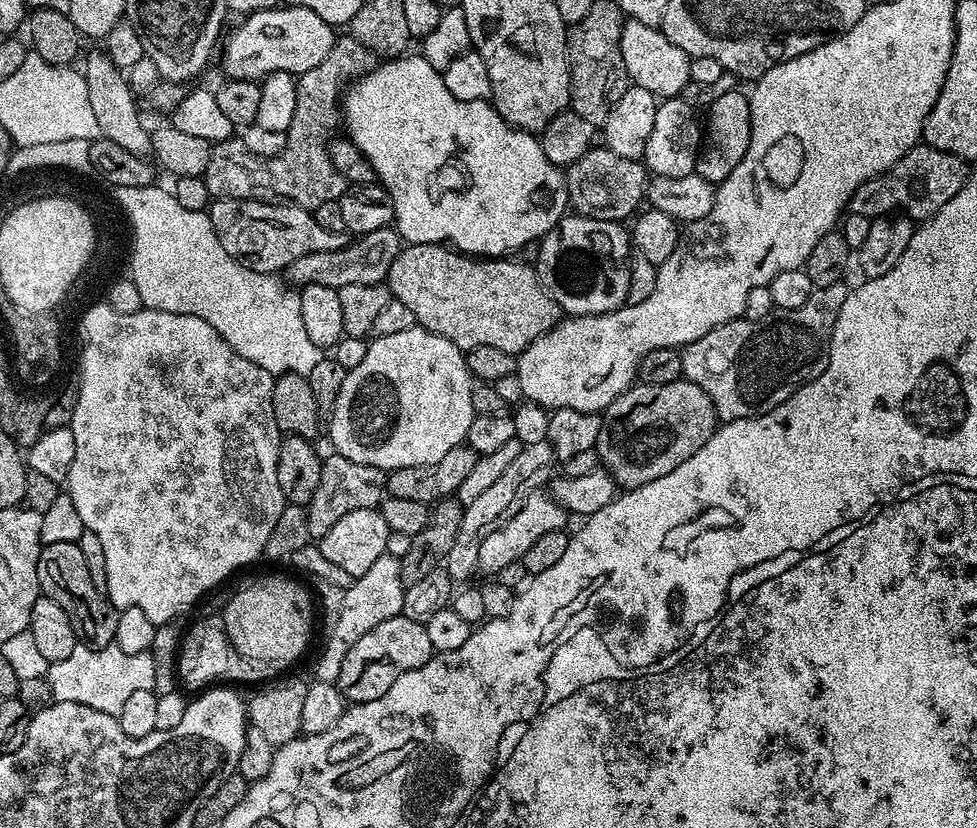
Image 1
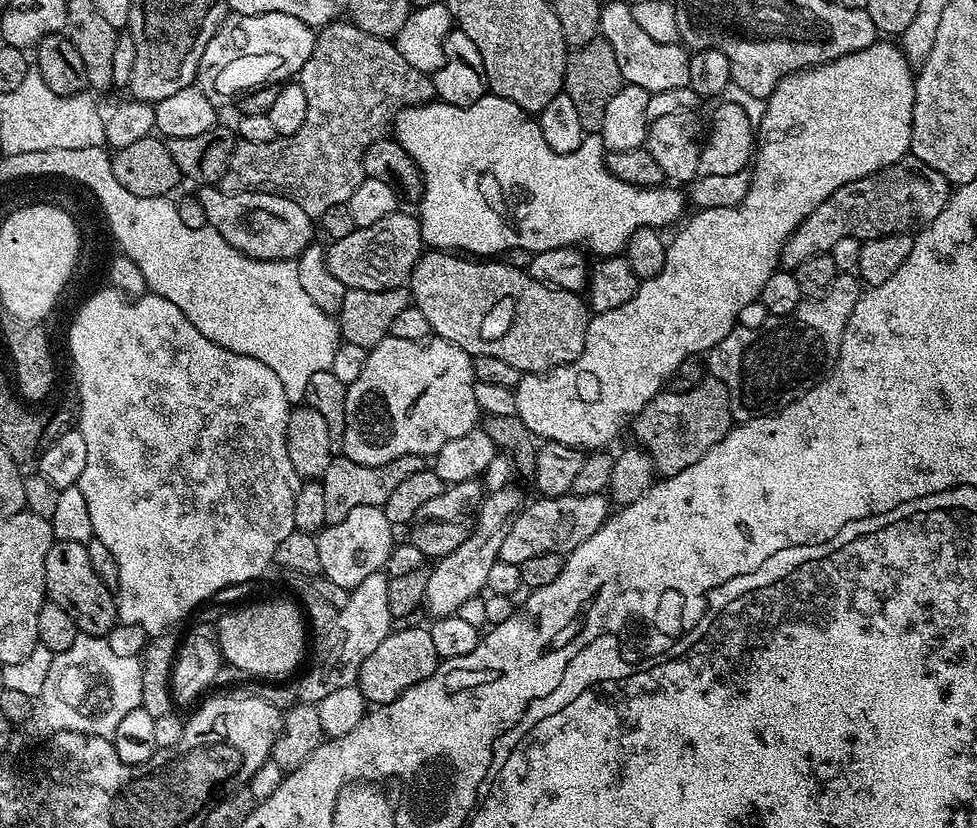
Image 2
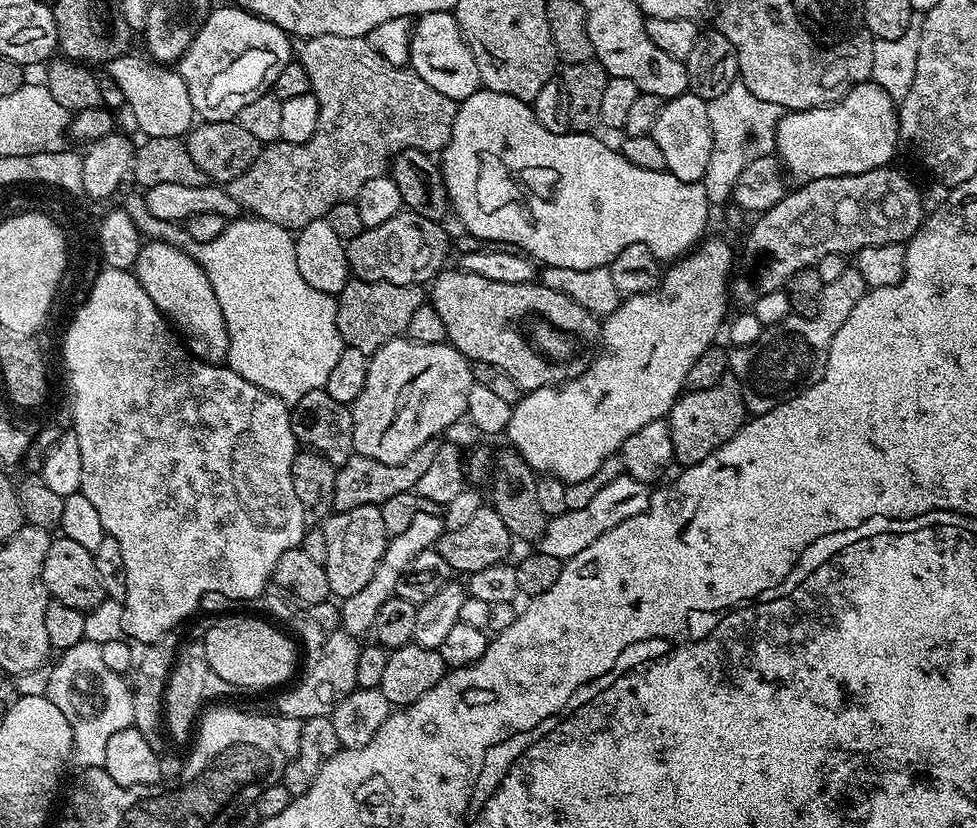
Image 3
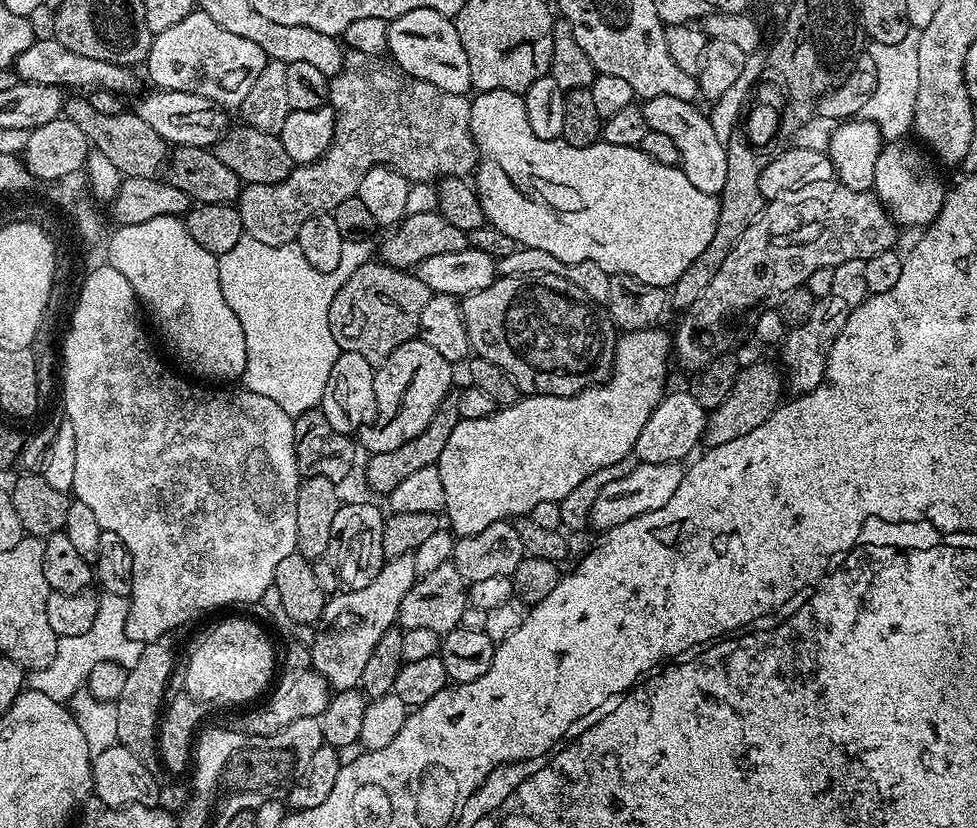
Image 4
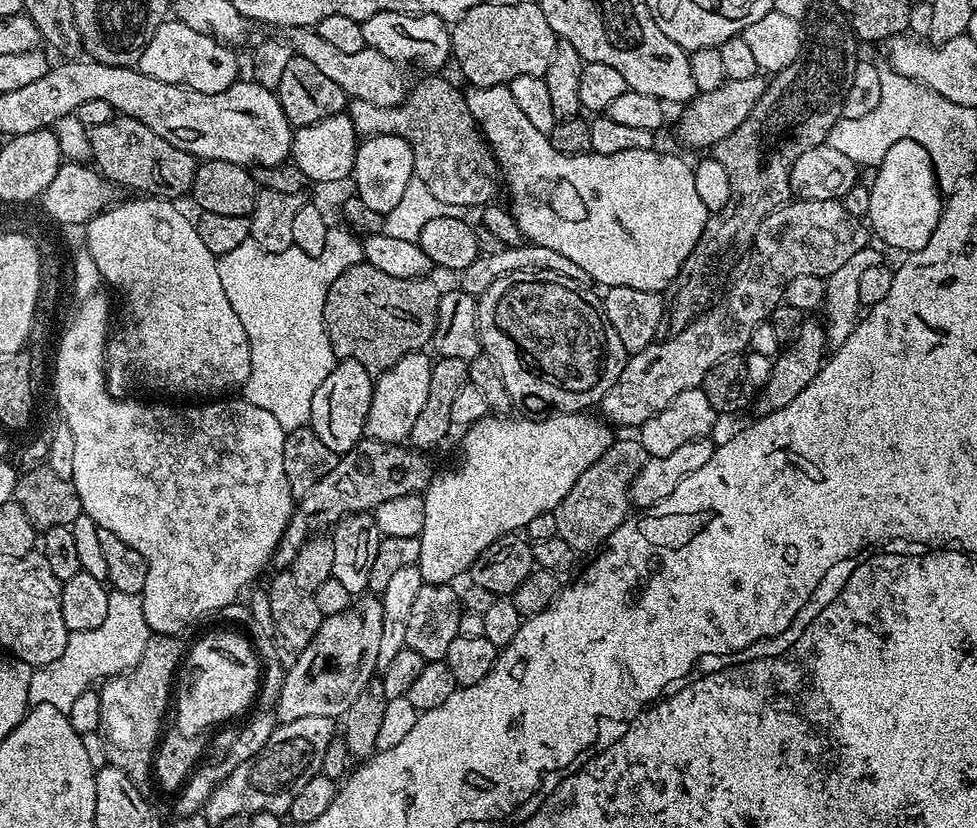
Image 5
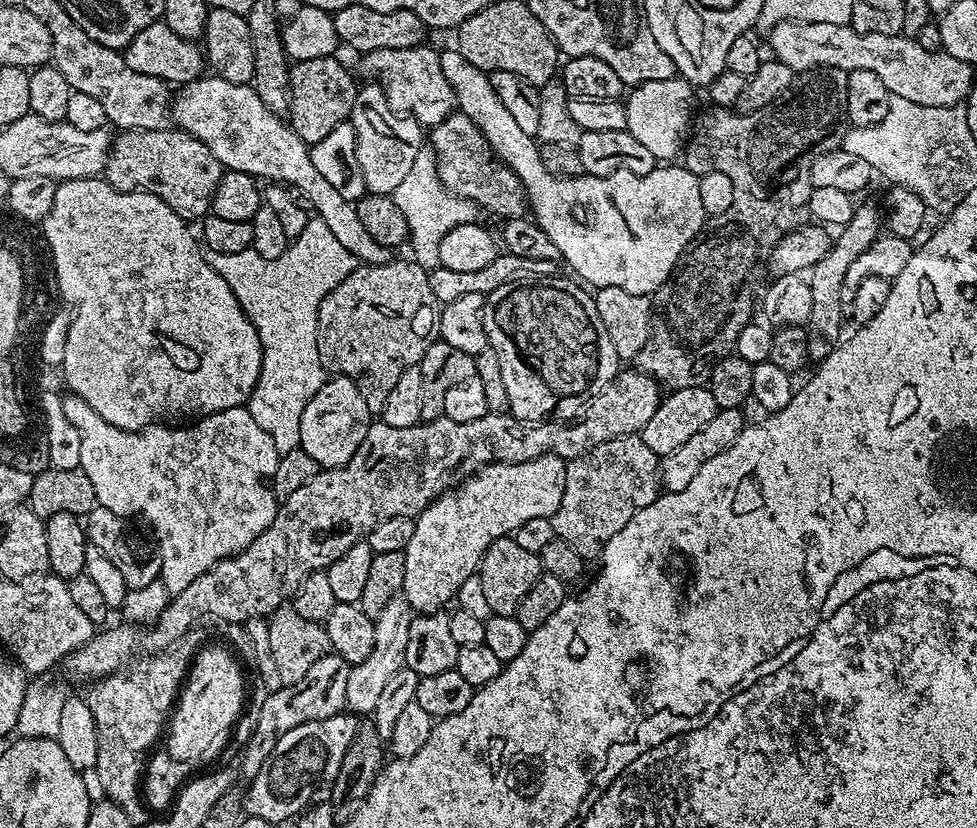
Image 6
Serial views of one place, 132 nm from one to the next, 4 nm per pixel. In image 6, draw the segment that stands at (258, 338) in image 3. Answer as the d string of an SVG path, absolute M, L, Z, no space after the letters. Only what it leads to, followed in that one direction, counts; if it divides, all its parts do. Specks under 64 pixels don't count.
M319 222L295 237L278 258L262 258L252 248L238 250L238 254L205 251L204 257L226 278L226 286L234 290L262 346L262 370L246 405L248 413L274 438L279 452L299 448L302 410L322 390L326 379L318 354L318 310L326 294L334 291L358 267L358 262L334 238L330 226Z

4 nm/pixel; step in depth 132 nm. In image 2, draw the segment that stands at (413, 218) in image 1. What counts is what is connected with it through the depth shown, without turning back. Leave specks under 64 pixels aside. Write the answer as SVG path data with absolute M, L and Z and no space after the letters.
M491 94L484 95L478 102L474 102L473 104L469 104L467 108L460 108L457 104L446 104L443 102L425 102L423 104L414 104L411 106L405 106L401 108L400 112L396 116L394 121L394 132L396 128L396 133L394 133L394 139L396 143L401 144L406 150L406 154L408 157L420 167L420 175L422 177L422 195L420 198L420 203L418 205L418 219L420 221L420 236L424 240L425 245L429 249L432 250L459 250L464 254L475 254L480 258L488 258L491 252L500 252L500 254L507 253L510 248L525 248L526 250L530 250L534 254L537 252L545 252L546 250L550 250L551 248L567 248L569 246L585 246L584 244L588 244L587 251L589 253L597 252L597 257L607 258L610 256L615 256L617 254L623 253L625 251L627 242L631 236L640 228L655 228L657 230L664 230L664 227L667 224L672 224L676 219L679 218L680 215L684 212L684 200L686 204L686 196L684 196L680 192L675 192L674 189L668 188L672 186L664 186L664 187L637 187L636 184L628 184L626 181L620 180L618 177L614 176L611 170L608 169L606 163L606 149L604 147L604 141L600 139L599 135L596 134L588 134L585 135L584 141L580 143L578 146L578 150L576 152L571 152L570 154L558 154L554 150L550 150L550 146L546 142L546 138L542 138L542 130L540 129L539 123L529 113L525 112L523 108L519 108L514 102L510 102L506 98L502 98L501 96L494 96Z

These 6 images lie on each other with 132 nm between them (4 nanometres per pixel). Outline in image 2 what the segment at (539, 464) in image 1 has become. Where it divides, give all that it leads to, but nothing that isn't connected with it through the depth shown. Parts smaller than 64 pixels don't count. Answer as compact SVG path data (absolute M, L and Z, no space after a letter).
M509 486L485 495L483 502L480 503L480 511L474 516L476 528L474 524L474 531L469 533L468 540L462 542L462 546L458 546L458 550L441 556L431 565L423 603L423 607L428 608L429 617L443 618L457 615L462 602L466 602L466 598L474 598L485 591L486 578L490 575L490 566L496 564L497 557L495 555L480 556L480 552L486 551L488 543L503 528L505 531L509 527L510 521L521 511L521 508L520 492L516 486Z

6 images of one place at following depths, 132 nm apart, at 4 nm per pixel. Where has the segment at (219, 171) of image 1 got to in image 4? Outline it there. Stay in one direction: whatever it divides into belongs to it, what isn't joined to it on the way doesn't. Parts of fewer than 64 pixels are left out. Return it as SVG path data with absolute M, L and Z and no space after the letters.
M349 51L344 57L344 67L329 79L328 104L336 111L336 137L320 160L295 165L291 174L280 182L244 184L240 189L238 207L245 233L258 242L266 242L266 246L293 243L306 218L320 212L331 214L338 202L356 195L362 178L377 166L394 168L410 182L432 182L446 176L468 178L475 173L478 157L470 130L472 100L467 95L438 90L438 86L406 74L387 59Z

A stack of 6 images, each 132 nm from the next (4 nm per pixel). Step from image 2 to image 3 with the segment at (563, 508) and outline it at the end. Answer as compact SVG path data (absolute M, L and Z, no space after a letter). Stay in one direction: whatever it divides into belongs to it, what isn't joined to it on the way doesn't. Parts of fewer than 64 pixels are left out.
M623 474L602 486L602 490L598 490L598 494L594 494L594 498L586 502L584 508L570 508L567 512L551 517L544 527L544 533L540 535L538 550L542 554L550 554L550 558L558 558L561 562L574 558L574 554L582 554L582 550L586 550L590 542L598 542L598 538L606 534L606 530L614 530L614 526L626 522L626 518L642 514L648 508L649 499L649 485Z

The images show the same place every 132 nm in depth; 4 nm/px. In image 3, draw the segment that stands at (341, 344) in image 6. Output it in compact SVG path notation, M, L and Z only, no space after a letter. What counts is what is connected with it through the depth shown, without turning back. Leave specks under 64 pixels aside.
M352 278L336 300L336 325L347 347L371 354L386 342L403 337L414 310L425 300L425 289L419 284L366 282Z

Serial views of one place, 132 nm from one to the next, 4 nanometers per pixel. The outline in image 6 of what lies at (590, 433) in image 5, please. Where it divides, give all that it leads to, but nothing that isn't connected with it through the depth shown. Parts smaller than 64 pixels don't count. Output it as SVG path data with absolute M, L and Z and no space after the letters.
M539 456L521 464L493 462L479 468L475 474L443 492L426 510L415 517L414 538L403 550L406 562L406 578L402 595L408 600L413 613L439 612L457 599L462 582L477 575L484 551L498 538L515 534L526 518L549 518L556 504L562 502L562 490L566 490L568 465L560 456Z

